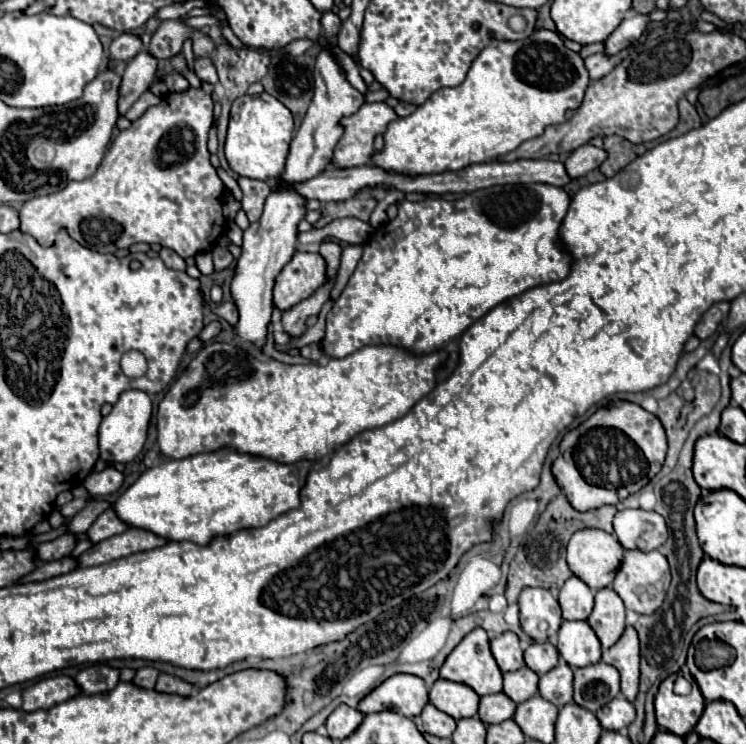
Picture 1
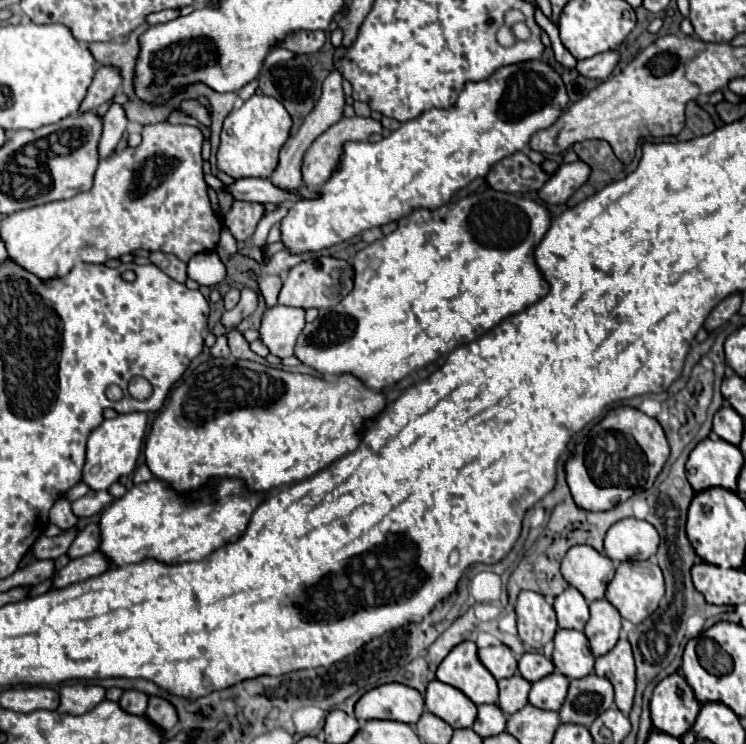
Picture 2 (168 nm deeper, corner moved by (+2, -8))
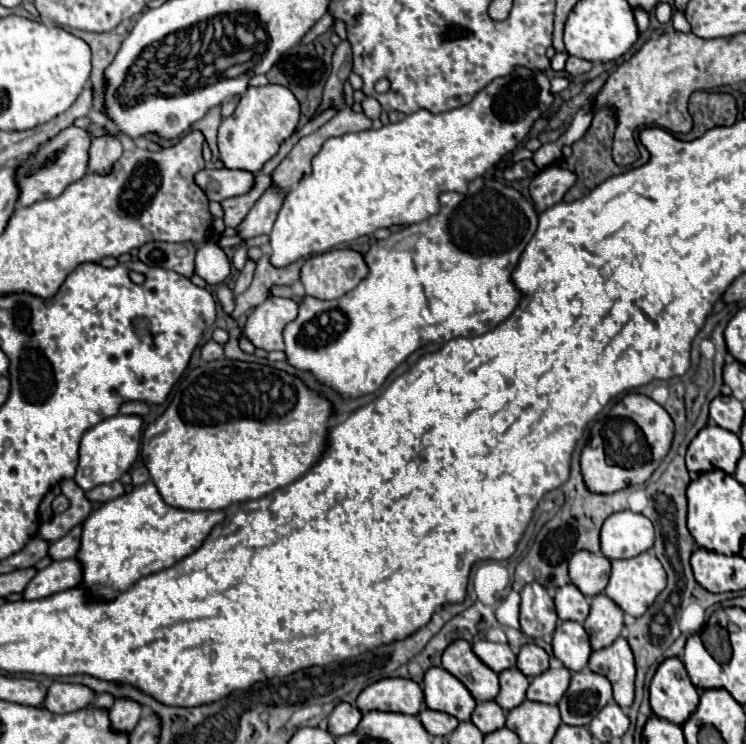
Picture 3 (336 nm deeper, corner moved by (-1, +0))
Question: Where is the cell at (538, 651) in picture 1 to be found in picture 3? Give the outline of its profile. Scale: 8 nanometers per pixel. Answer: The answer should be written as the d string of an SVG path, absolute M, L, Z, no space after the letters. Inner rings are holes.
M524 645L518 653L516 667L526 675L526 677L536 677L548 669L548 655L542 647L538 645Z

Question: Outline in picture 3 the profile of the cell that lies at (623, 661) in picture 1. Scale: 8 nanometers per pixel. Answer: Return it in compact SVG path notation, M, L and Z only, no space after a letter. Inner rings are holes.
M618 637L612 645L594 651L590 655L588 667L600 673L612 683L614 699L620 707L630 707L634 701L634 657L630 645L624 637Z

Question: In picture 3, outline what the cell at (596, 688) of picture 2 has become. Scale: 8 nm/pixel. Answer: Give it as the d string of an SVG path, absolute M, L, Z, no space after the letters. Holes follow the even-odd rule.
M590 669L578 671L570 679L570 687L558 703L562 723L586 727L602 707L612 699L612 685L604 675Z

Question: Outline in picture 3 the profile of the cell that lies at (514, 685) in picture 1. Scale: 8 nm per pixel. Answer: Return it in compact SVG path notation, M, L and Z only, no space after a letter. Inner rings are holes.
M506 669L498 677L500 677L500 693L496 695L494 701L504 711L510 711L526 699L526 689L528 689L530 681L518 669Z

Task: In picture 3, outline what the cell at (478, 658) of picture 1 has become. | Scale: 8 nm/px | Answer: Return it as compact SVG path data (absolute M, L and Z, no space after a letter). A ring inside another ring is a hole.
M454 641L446 647L442 667L460 679L478 703L492 701L498 695L498 675L474 655L468 641Z

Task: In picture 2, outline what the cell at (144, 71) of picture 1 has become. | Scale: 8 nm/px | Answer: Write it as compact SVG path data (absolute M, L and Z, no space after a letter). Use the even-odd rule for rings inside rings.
M111 103L105 117L103 117L103 137L99 141L99 155L107 157L113 153L117 141L121 139L121 135L127 129L127 115L125 115L125 107L119 103Z

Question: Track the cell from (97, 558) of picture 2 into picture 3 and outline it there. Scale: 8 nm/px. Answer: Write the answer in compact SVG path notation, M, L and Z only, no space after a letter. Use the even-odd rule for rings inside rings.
M76 559L52 561L48 567L40 569L32 577L32 583L28 583L22 597L26 601L44 599L44 597L50 597L54 593L76 587L80 583L80 579L82 579L82 565Z

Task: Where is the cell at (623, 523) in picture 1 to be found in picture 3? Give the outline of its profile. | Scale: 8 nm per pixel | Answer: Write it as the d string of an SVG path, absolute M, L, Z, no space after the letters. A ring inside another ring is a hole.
M620 511L604 521L600 533L602 555L612 559L632 559L654 545L654 527L640 513Z

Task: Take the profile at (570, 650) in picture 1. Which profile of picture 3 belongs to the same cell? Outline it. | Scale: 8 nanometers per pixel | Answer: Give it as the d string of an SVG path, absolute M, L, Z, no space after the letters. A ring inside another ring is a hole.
M558 621L552 639L554 657L570 671L582 671L590 659L590 641L584 627L576 621Z

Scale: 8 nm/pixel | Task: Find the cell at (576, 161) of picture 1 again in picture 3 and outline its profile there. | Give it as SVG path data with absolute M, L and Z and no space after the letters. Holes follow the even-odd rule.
M554 165L554 167L542 169L532 179L532 183L528 187L530 197L534 201L534 207L536 207L536 213L542 213L548 207L560 203L564 193L574 185L574 181L576 181L576 175L562 169L562 167Z

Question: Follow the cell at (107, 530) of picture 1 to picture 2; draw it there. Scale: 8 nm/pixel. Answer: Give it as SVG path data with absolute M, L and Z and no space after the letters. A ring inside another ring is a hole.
M89 523L85 529L79 531L79 535L75 537L73 545L69 547L67 555L71 559L77 559L77 557L83 557L83 555L89 555L93 551L97 551L101 545L101 531L99 531L99 525L97 523Z

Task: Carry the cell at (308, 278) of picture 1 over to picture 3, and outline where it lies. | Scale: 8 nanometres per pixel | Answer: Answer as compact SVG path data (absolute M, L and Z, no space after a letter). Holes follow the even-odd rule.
M332 249L328 253L306 259L302 267L302 285L306 287L306 295L318 299L338 299L344 293L348 293L352 287L356 287L366 275L368 275L368 265L362 253L352 249Z

